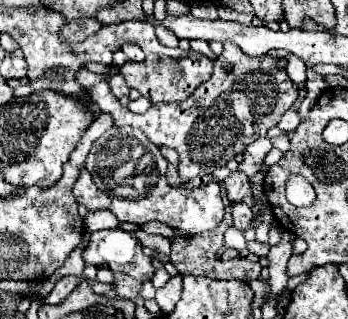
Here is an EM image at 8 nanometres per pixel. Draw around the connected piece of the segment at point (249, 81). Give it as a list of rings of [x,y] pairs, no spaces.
[[[230,44],[230,62],[226,64],[218,58],[212,78],[206,84],[200,84],[184,102],[154,104],[148,112],[134,114],[118,102],[104,80],[94,84],[88,92],[100,110],[114,118],[114,126],[140,128],[150,142],[172,146],[180,156],[178,174],[182,182],[212,174],[214,168],[220,168],[242,154],[248,144],[264,138],[298,98],[298,86],[288,78],[286,70],[278,66],[278,58],[250,58],[236,44]]]

